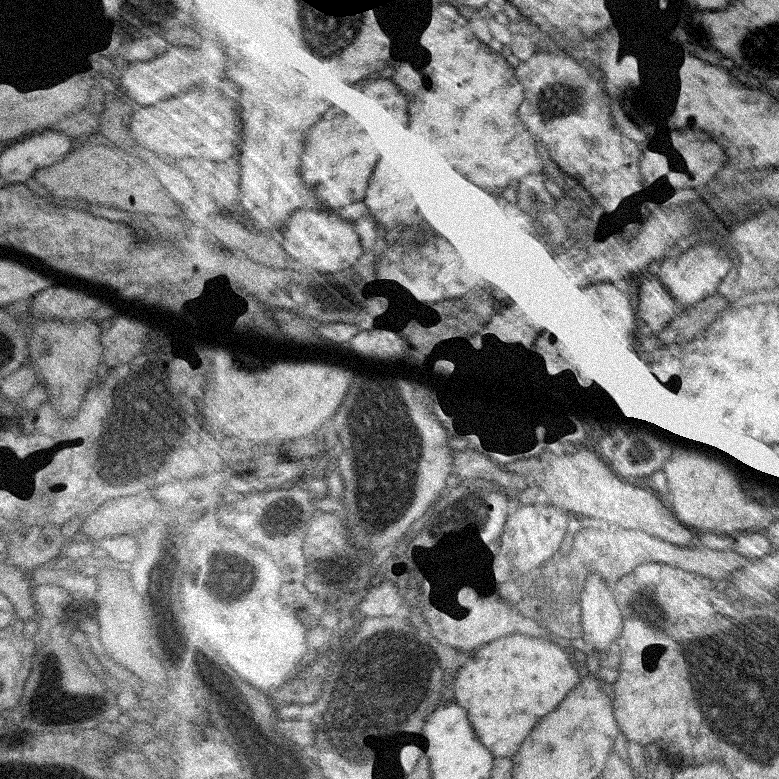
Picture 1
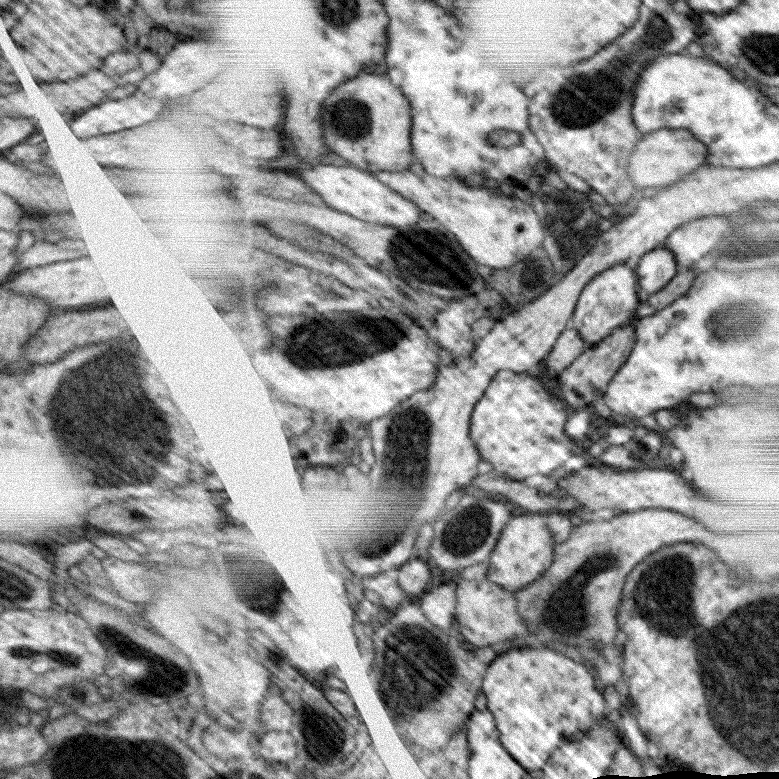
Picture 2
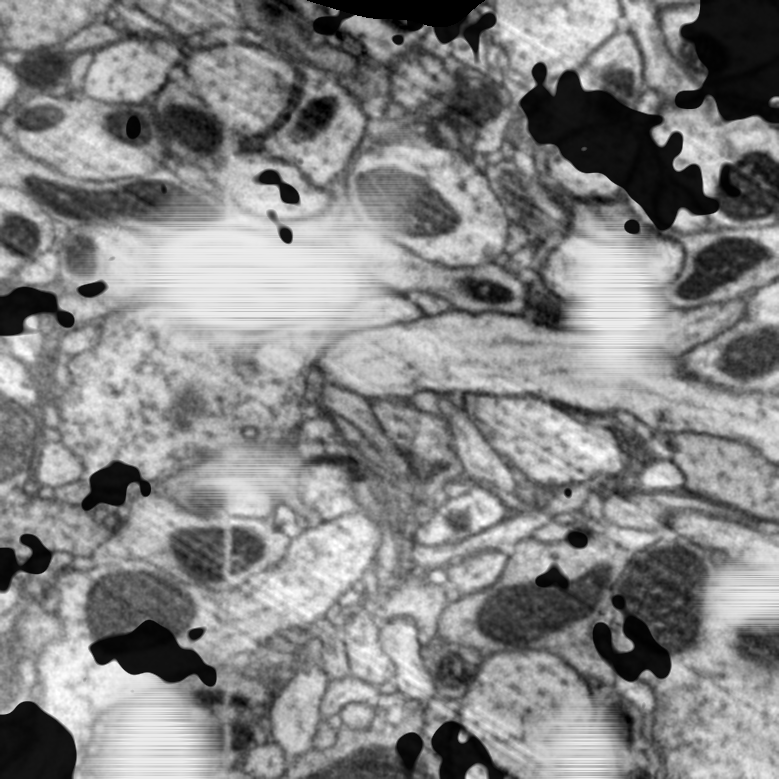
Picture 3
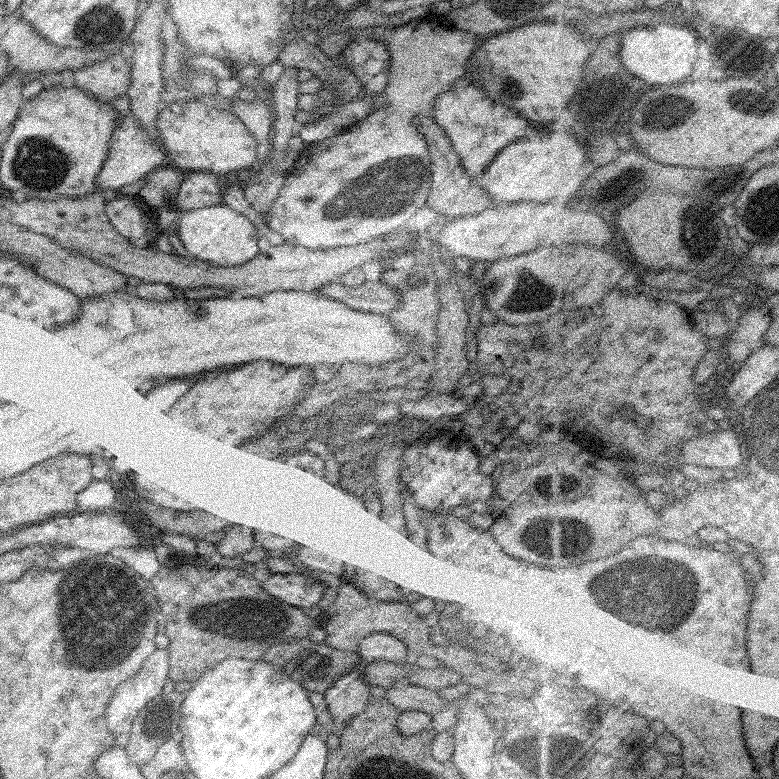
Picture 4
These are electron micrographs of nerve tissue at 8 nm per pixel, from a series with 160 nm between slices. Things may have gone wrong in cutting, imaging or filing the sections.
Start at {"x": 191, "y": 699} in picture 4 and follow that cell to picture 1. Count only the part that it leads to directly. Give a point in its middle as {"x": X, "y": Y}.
{"x": 513, "y": 686}

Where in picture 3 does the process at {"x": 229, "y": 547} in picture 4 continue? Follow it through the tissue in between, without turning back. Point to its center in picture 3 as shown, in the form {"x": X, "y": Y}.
{"x": 479, "y": 459}

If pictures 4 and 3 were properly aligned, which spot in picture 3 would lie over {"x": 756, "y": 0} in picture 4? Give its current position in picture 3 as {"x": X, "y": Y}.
{"x": 29, "y": 14}

